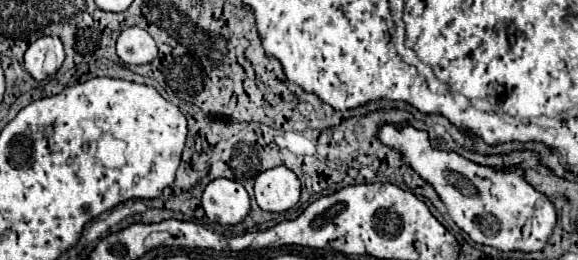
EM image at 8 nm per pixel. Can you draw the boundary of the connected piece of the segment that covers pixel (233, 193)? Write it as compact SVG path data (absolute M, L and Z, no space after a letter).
M217 178L207 184L201 206L213 222L239 224L249 212L249 196L239 182Z

